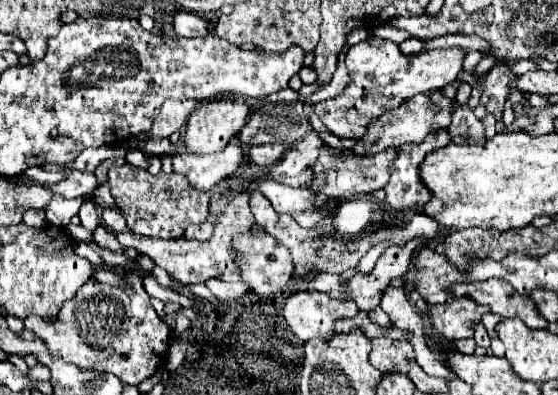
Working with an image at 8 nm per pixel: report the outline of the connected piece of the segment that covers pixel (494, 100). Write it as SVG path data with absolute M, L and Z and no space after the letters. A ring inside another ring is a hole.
M493 67L483 79L485 93L489 95L489 103L485 105L485 109L487 109L487 113L495 115L495 119L503 117L505 101L507 101L509 93L513 91L513 89L509 89L509 83L513 83L513 81L515 81L515 75L507 67Z

